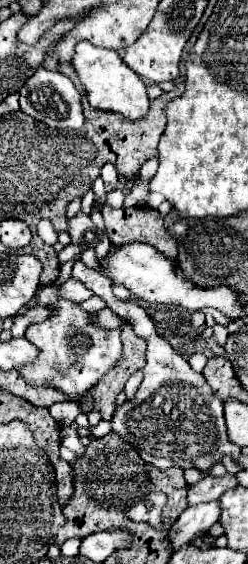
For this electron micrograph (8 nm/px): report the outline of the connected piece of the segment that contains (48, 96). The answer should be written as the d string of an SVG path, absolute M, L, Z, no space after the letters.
M39 67L33 77L25 81L21 87L21 111L29 117L49 125L51 129L81 129L83 125L83 111L81 111L81 95L75 89L73 81L59 71L49 71Z

